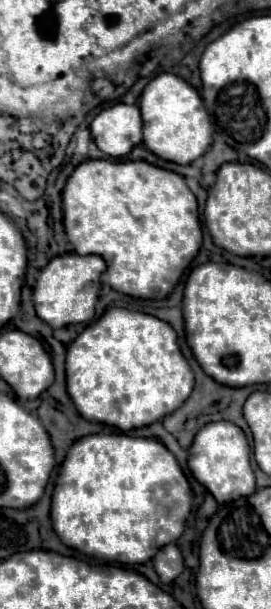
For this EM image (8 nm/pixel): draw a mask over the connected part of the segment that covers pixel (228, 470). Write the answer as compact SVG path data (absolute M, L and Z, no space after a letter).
M216 421L204 425L192 445L188 455L188 467L196 481L200 481L218 503L230 503L238 497L248 497L254 493L254 471L250 467L250 445L244 431L228 421Z

